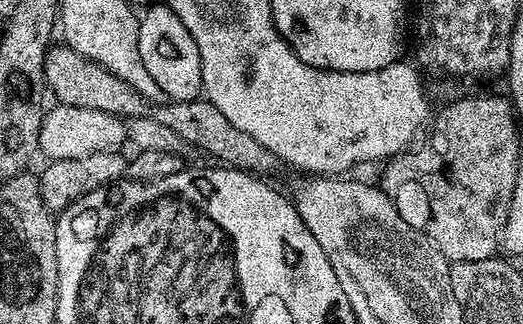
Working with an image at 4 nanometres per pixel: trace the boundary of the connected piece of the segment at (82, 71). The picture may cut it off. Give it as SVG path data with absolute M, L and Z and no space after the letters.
M65 44L51 45L46 51L46 63L44 64L44 86L47 91L54 93L53 101L63 106L75 106L76 108L92 108L96 112L108 112L123 120L132 118L151 118L158 120L160 124L172 128L176 136L186 141L187 147L203 150L211 154L215 163L228 166L232 170L242 170L245 174L255 176L270 176L274 166L279 165L278 157L264 144L256 144L248 132L240 132L236 124L230 123L220 108L216 108L211 102L195 100L193 102L171 102L165 104L151 104L136 92L124 80L112 72L108 72L100 64L88 60L80 52L76 52L71 46Z

